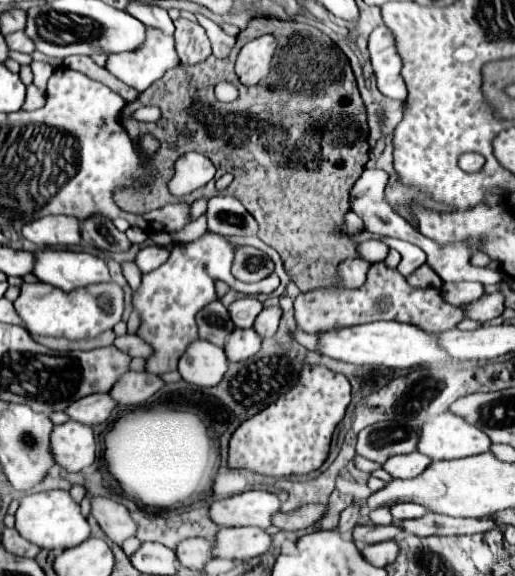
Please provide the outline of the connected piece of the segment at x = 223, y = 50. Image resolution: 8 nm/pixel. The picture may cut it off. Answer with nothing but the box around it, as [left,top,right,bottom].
[196,16,236,58]

